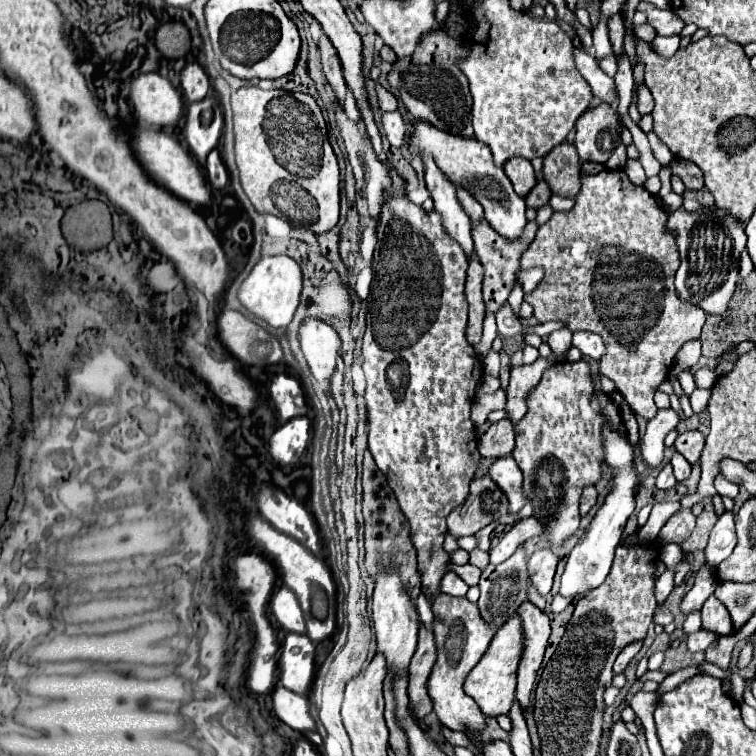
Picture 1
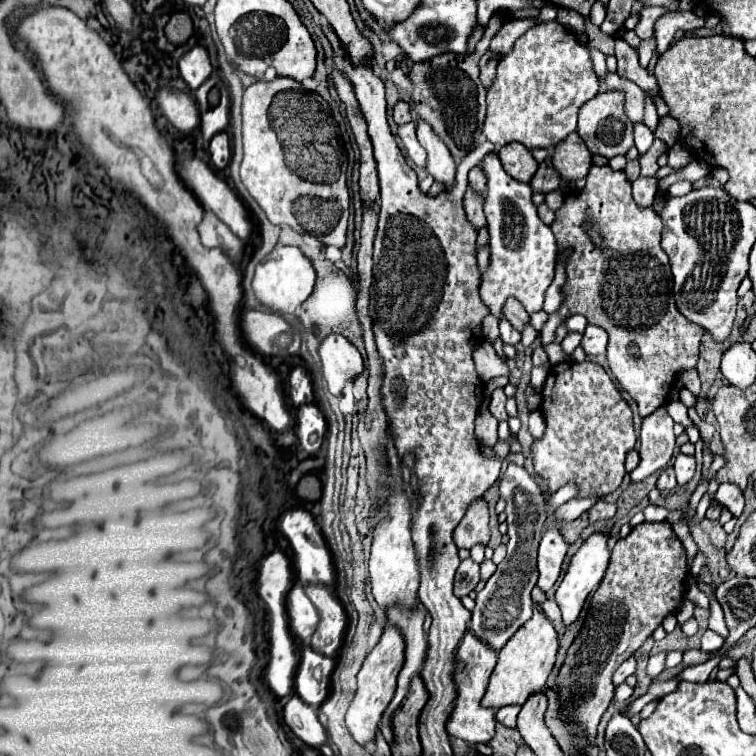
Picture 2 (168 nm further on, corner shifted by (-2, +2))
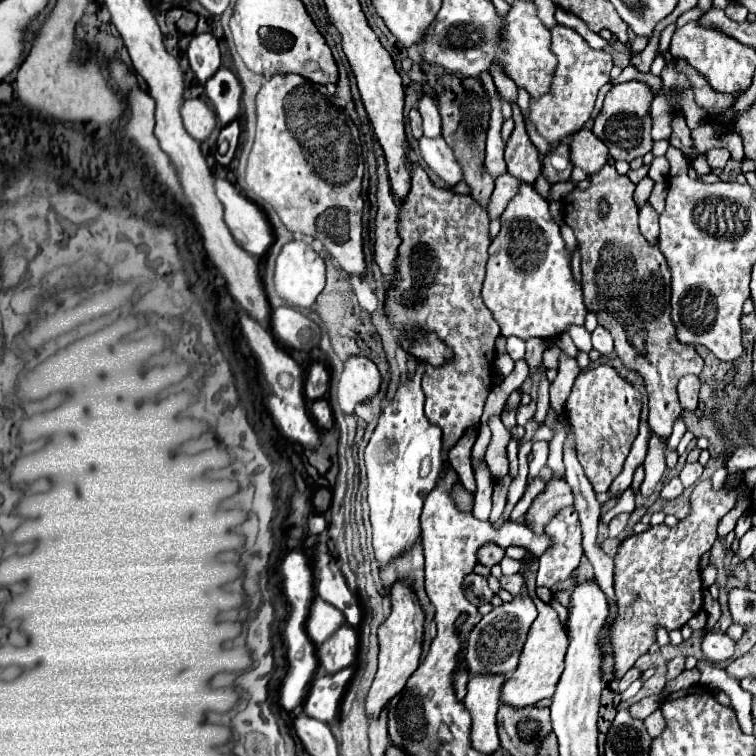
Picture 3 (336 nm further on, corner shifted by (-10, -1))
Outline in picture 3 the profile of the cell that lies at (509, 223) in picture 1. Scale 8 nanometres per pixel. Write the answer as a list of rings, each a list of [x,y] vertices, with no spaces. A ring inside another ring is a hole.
[[[521,184],[517,196],[501,214],[501,232],[489,246],[483,302],[501,328],[501,336],[557,338],[571,324],[583,326],[587,308],[581,286],[571,272],[571,256],[561,238],[559,224],[549,212],[549,202],[531,184]]]

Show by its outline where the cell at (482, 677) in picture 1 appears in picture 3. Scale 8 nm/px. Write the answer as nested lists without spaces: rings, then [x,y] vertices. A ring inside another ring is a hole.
[[[538,559],[534,560],[525,568],[528,593],[531,596],[535,606],[537,606],[538,616],[535,622],[531,624],[527,642],[523,646],[521,652],[521,660],[519,666],[513,674],[511,680],[505,682],[503,690],[501,690],[501,702],[509,704],[509,706],[531,706],[537,704],[543,698],[551,698],[555,694],[555,686],[561,678],[563,672],[563,658],[565,658],[565,650],[569,646],[569,638],[567,638],[567,630],[565,626],[559,622],[557,612],[542,602],[536,595],[536,572],[538,569]]]

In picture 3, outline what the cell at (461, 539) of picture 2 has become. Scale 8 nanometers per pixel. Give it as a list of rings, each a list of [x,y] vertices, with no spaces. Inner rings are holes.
[[[485,544],[485,546],[479,550],[479,554],[477,554],[479,564],[483,564],[483,566],[487,566],[487,568],[493,568],[495,564],[499,564],[499,562],[503,560],[503,556],[505,556],[505,550],[499,548],[499,546],[495,546],[495,544]]]

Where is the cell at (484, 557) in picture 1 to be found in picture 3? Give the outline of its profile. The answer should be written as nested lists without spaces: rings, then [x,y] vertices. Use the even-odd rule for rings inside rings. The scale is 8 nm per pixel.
[[[520,575],[505,576],[499,579],[501,587],[507,590],[513,596],[519,595],[523,587],[523,578]]]

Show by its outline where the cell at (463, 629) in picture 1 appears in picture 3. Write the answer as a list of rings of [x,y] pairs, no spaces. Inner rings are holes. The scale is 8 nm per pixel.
[[[471,676],[467,686],[467,696],[463,700],[465,708],[471,712],[471,744],[483,754],[493,754],[499,746],[497,740],[497,706],[499,692],[507,676]]]

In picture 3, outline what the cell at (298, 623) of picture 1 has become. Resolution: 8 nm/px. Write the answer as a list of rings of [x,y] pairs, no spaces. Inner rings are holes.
[[[319,596],[313,600],[311,614],[307,620],[307,634],[315,644],[323,644],[329,636],[335,634],[337,628],[341,628],[345,622],[345,616],[341,610],[335,610],[331,604],[321,600]]]

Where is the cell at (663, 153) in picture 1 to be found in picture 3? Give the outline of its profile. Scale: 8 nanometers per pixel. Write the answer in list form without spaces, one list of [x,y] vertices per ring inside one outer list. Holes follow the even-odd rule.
[[[661,156],[661,158],[655,158],[655,160],[651,162],[647,176],[649,176],[653,182],[663,182],[667,180],[667,177],[669,178],[669,169],[670,164],[667,162],[667,158]]]

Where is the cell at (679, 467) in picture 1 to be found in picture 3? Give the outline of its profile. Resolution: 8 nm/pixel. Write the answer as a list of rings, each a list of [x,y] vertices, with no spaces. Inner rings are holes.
[[[695,462],[695,464],[685,464],[683,470],[681,470],[681,474],[679,474],[679,480],[681,480],[681,484],[683,484],[685,488],[689,488],[689,486],[693,486],[693,484],[699,480],[701,472],[703,472],[703,466],[701,466],[699,462]]]

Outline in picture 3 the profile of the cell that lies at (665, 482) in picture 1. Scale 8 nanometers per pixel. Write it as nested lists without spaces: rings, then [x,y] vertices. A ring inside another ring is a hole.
[[[675,476],[675,478],[671,478],[671,480],[661,488],[659,496],[661,496],[663,500],[673,500],[673,498],[677,498],[681,492],[683,492],[683,484],[681,484],[681,480]]]

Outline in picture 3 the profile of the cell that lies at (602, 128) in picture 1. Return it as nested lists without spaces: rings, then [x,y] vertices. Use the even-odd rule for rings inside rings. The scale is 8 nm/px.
[[[639,80],[617,84],[607,92],[603,108],[601,108],[599,116],[595,118],[591,130],[597,138],[601,138],[605,142],[613,160],[631,162],[639,156],[645,156],[651,150],[653,140],[651,140],[649,106],[651,106],[653,98],[655,98],[653,88],[647,86],[645,82],[639,82]]]

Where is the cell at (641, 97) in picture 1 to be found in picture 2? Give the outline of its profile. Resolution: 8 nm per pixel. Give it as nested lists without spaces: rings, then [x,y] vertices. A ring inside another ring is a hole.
[[[667,115],[667,117],[661,117],[661,119],[659,119],[659,125],[657,125],[657,129],[655,129],[655,137],[663,139],[663,141],[671,147],[673,143],[677,143],[677,131],[679,131],[677,121]]]

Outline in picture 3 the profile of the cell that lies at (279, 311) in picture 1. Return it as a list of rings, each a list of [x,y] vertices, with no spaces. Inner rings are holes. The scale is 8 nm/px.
[[[297,240],[287,242],[281,250],[281,254],[277,258],[277,266],[275,266],[277,294],[297,308],[311,308],[315,298],[323,290],[323,286],[325,286],[325,262],[317,254],[317,250],[307,242],[297,242]]]

